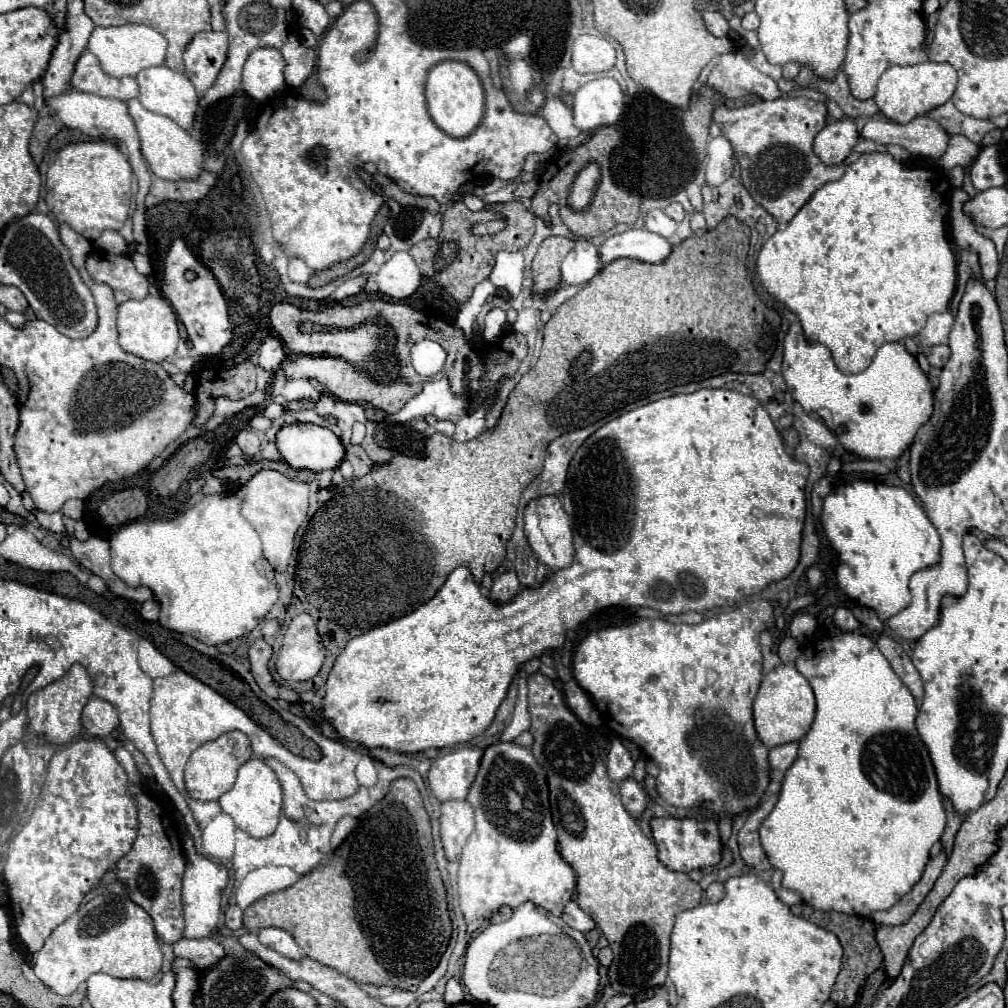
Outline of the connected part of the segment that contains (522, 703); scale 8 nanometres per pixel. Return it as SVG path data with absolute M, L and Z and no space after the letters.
M522 668L518 672L518 702L516 702L516 710L514 710L514 718L512 722L506 726L506 730L500 736L500 742L512 742L518 734L522 734L524 730L530 728L530 714L526 708L526 670Z

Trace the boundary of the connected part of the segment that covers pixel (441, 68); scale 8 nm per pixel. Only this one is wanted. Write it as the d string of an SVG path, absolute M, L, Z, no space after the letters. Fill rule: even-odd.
M444 60L438 62L426 80L426 102L432 120L450 136L462 138L474 132L484 116L484 88L478 74L464 62Z

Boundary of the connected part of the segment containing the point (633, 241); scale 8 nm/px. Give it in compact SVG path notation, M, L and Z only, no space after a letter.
M632 228L620 234L610 236L600 246L602 264L610 264L616 258L634 258L648 264L660 264L664 262L674 244L654 232L648 232L646 228Z

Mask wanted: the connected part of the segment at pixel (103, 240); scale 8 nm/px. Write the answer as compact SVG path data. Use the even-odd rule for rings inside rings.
M104 230L94 244L96 244L96 248L106 250L106 252L126 254L126 240L116 230Z

